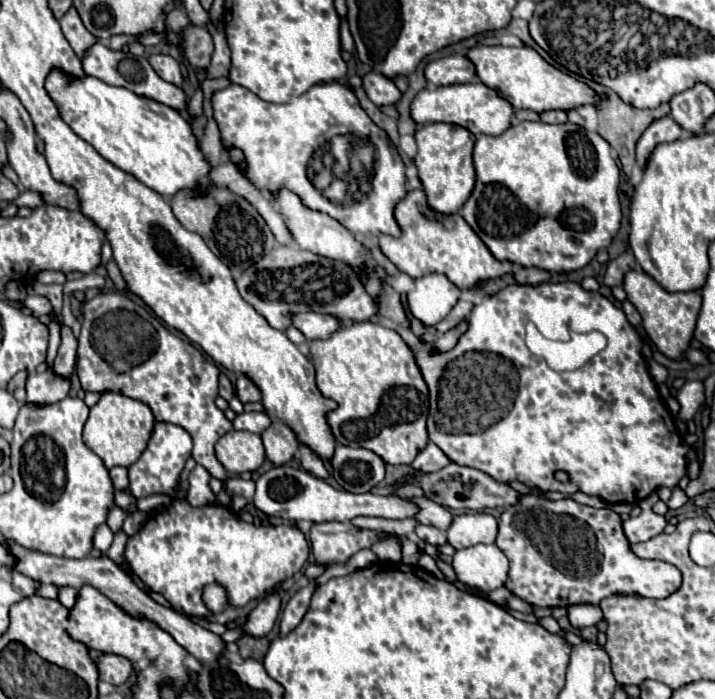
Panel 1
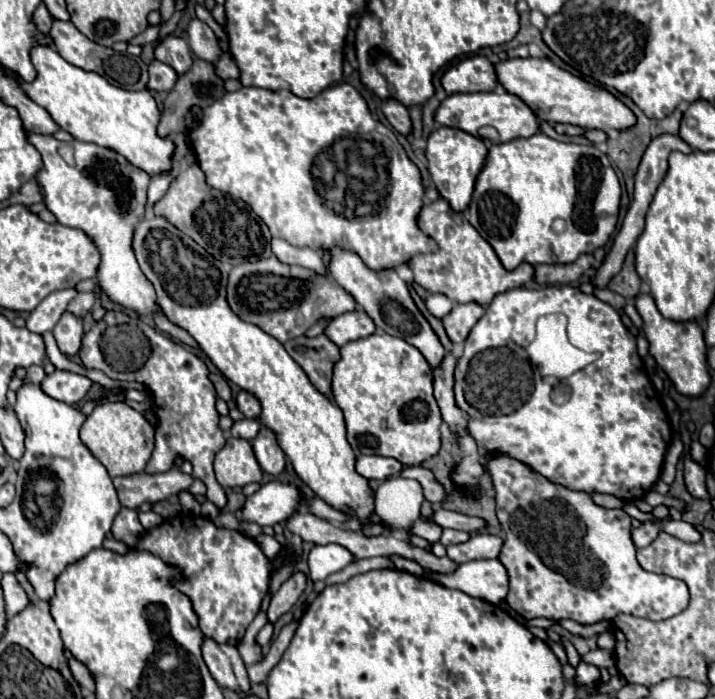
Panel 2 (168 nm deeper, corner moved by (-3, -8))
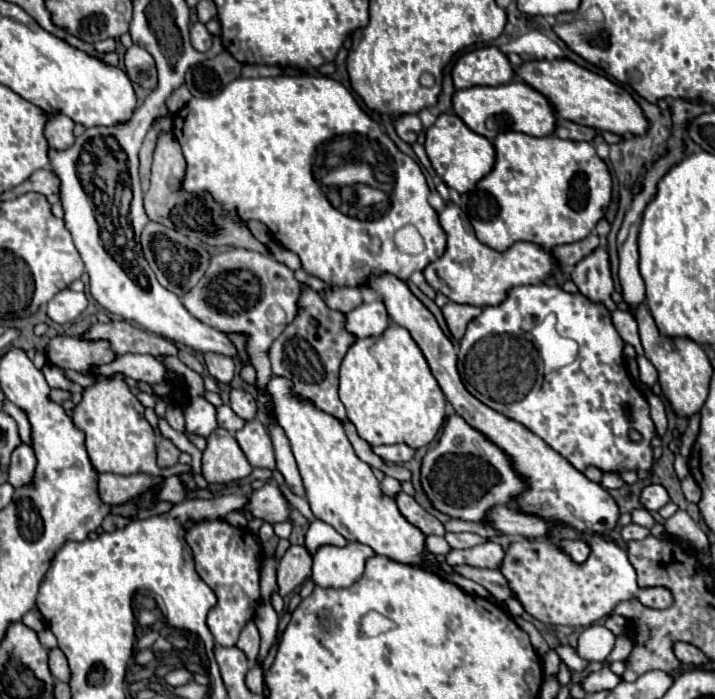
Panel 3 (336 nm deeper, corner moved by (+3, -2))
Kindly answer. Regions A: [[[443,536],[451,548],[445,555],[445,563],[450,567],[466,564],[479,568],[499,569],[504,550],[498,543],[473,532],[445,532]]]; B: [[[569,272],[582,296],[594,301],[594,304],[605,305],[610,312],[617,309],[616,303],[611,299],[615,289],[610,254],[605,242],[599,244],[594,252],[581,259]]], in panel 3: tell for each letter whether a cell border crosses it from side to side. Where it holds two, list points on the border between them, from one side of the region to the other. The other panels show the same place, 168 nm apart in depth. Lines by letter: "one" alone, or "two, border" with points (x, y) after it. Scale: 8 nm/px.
A: two, border (486, 540), (466, 548), (451, 549)
B: one

